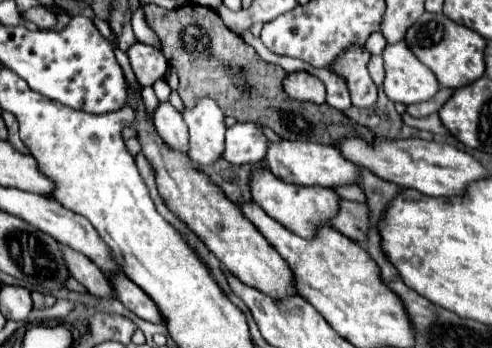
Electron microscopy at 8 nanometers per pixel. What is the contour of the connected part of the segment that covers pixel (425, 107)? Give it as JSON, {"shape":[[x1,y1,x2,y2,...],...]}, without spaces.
{"shape":[[440,89,430,101,422,101,422,103,414,103,414,105,408,105,406,111,412,115,412,117,428,117,432,113,436,113,444,103,446,99,452,95,450,89]]}

